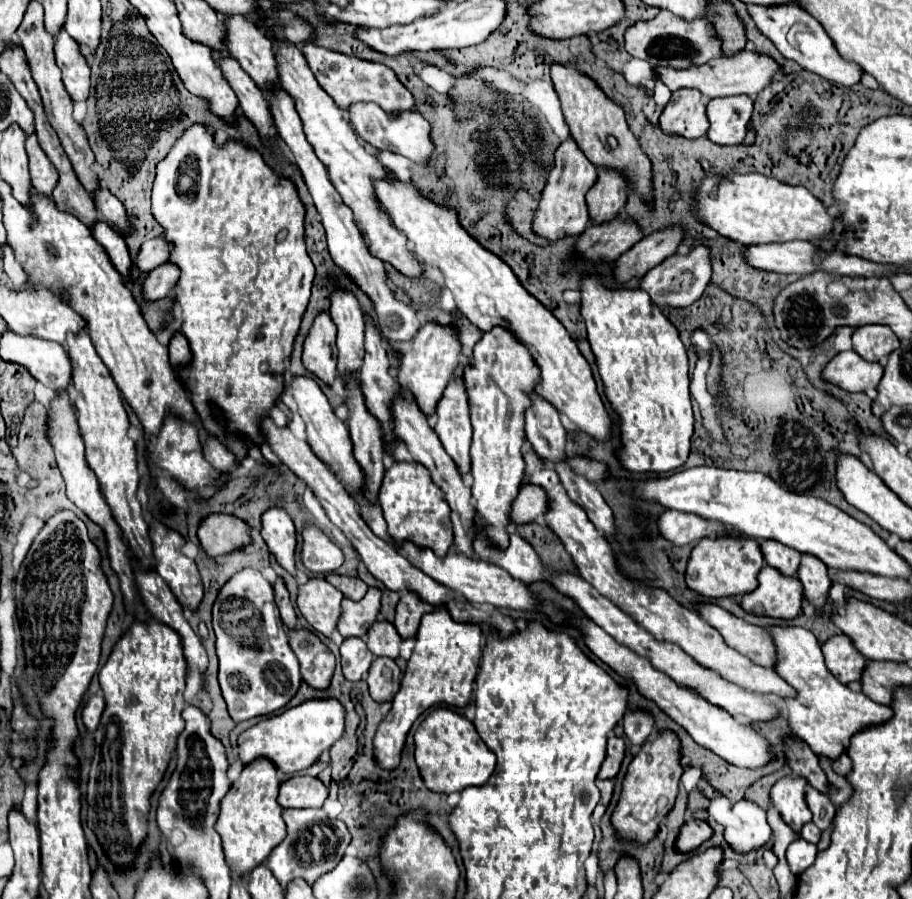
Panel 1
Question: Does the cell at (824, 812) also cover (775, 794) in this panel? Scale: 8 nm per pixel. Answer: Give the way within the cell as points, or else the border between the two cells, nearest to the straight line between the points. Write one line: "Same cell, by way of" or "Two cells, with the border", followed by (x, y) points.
Two cells, with the border (809, 784), (805, 790), (805, 800), (807, 808), (812, 812), (811, 822)

